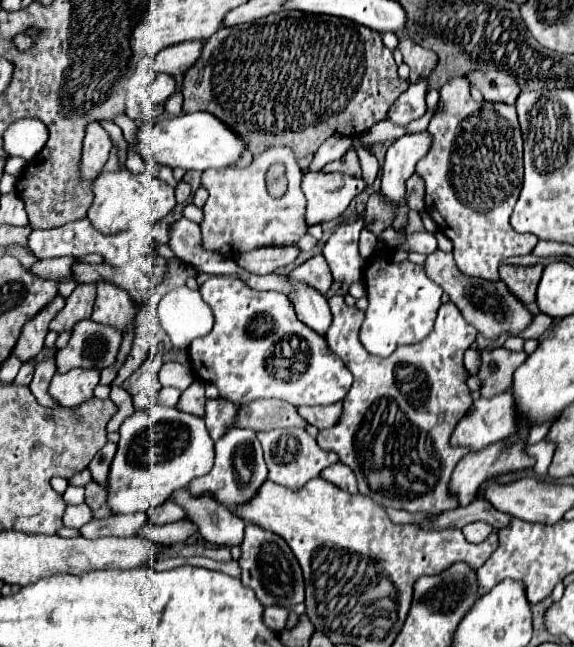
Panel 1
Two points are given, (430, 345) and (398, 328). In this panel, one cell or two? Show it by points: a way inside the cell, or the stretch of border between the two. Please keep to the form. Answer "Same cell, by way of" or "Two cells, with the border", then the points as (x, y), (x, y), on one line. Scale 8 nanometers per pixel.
Two cells, with the border (363, 345), (365, 350), (368, 350), (372, 355), (388, 358), (397, 348), (420, 342), (425, 336), (428, 336), (433, 331), (441, 306)

